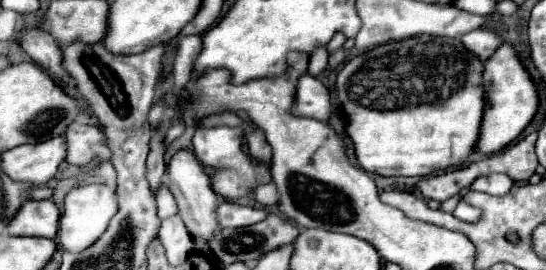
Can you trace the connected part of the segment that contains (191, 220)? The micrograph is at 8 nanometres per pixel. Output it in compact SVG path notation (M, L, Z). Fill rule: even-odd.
M180 149L174 153L172 161L168 163L168 189L176 199L178 213L186 225L186 229L200 237L202 241L208 241L220 227L216 221L216 207L218 207L218 195L212 191L210 177L204 173L202 165L198 163L196 155L190 149Z

